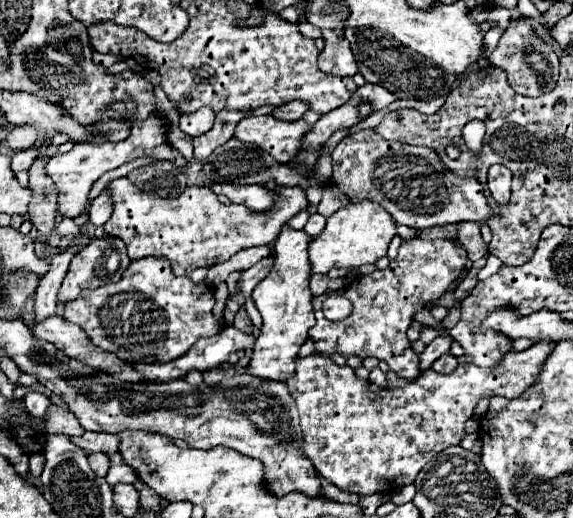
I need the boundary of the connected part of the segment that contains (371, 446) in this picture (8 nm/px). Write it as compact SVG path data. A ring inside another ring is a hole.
M537 342L523 352L509 352L503 362L493 368L479 368L463 362L453 374L437 374L435 370L425 370L417 380L411 382L387 372L389 388L375 388L375 392L371 392L371 384L367 380L355 376L355 370L351 366L337 366L331 358L319 354L299 358L295 376L289 378L287 386L297 402L301 416L305 438L303 452L313 460L315 470L339 490L355 494L375 494L384 492L389 482L391 495L403 486L413 484L421 468L433 456L461 442L461 438L465 436L463 426L473 416L473 410L481 398L521 396L539 378L541 366L545 364L545 358L549 358L553 348L553 342Z

